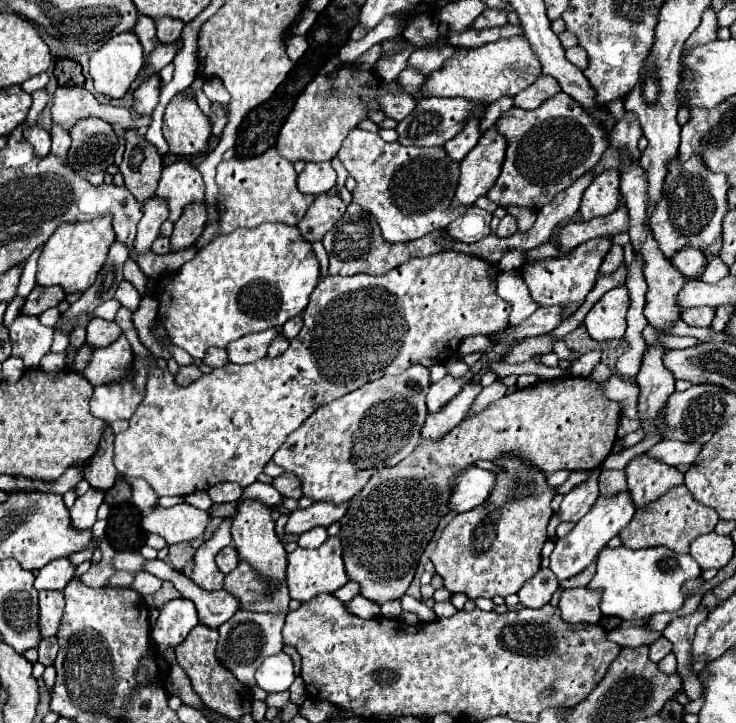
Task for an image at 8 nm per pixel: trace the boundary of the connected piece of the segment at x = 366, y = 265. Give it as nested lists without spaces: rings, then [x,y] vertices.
[[[350,203],[346,213],[338,219],[338,223],[334,225],[334,229],[330,229],[330,233],[326,233],[326,237],[322,239],[328,257],[330,257],[330,275],[356,275],[356,273],[368,273],[368,275],[384,275],[392,269],[396,269],[402,263],[408,263],[414,257],[428,257],[434,255],[438,251],[442,251],[442,247],[438,245],[438,235],[442,235],[446,231],[434,231],[426,237],[422,237],[422,241],[408,241],[408,243],[388,243],[382,233],[378,223],[374,221],[374,217],[370,217],[370,213],[362,211],[358,205]]]

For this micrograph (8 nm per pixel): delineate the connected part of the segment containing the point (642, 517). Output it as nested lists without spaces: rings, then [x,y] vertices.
[[[676,485],[674,489],[668,489],[666,495],[658,497],[656,501],[648,503],[644,509],[638,509],[632,517],[632,521],[620,531],[620,539],[626,547],[656,547],[664,545],[674,549],[676,553],[688,553],[690,543],[704,535],[714,531],[718,523],[718,511],[712,507],[702,505],[694,499],[694,495],[686,489],[686,485]]]

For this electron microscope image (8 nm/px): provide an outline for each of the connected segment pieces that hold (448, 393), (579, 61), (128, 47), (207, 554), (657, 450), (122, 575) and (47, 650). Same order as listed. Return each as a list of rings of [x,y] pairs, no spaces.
[[[470,369],[464,379],[454,379],[452,375],[446,375],[444,379],[432,383],[432,387],[428,391],[428,399],[426,399],[428,413],[438,411],[442,405],[446,405],[446,401],[450,401],[454,395],[458,395],[462,385],[464,385],[464,381],[472,379],[472,375],[474,375],[474,369]]]
[[[578,45],[576,47],[570,47],[566,49],[566,59],[576,65],[578,69],[584,69],[588,65],[588,57],[586,57],[586,51],[582,51]]]
[[[134,33],[112,37],[90,57],[90,75],[94,89],[112,99],[122,99],[144,65],[142,45]]]
[[[226,519],[220,529],[214,533],[214,537],[210,541],[206,541],[198,551],[196,551],[196,557],[194,557],[194,573],[192,573],[192,581],[198,583],[202,589],[208,589],[208,591],[214,591],[214,589],[220,589],[222,587],[222,579],[224,575],[218,571],[216,563],[214,563],[214,557],[216,553],[230,545],[232,543],[232,537],[230,537],[230,519]]]
[[[664,439],[660,443],[656,443],[648,455],[664,461],[666,465],[680,465],[680,463],[694,463],[696,457],[700,455],[702,445],[692,441],[692,443],[682,443],[682,441],[672,441],[672,439]]]
[[[118,571],[118,575],[114,579],[110,579],[110,587],[130,587],[134,581],[134,573],[126,573],[126,571]]]
[[[56,636],[43,639],[38,647],[38,661],[46,667],[52,665],[58,650],[59,644]]]

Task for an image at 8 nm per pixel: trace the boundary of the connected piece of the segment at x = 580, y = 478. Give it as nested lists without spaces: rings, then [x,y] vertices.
[[[572,471],[569,478],[561,486],[556,487],[558,493],[565,495],[573,487],[584,482],[590,476],[590,471]]]

